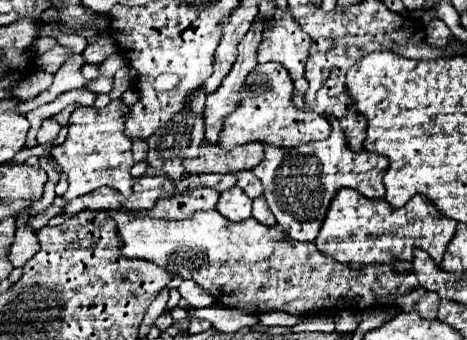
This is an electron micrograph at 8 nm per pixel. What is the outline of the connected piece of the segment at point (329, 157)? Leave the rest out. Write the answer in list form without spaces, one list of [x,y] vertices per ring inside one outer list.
[[[330,118],[332,134],[324,142],[308,142],[296,148],[266,146],[262,162],[254,168],[264,186],[264,198],[276,216],[282,230],[298,242],[314,242],[322,226],[324,214],[330,206],[332,194],[340,188],[356,188],[368,198],[384,198],[384,174],[388,170],[388,158],[370,150],[354,152],[344,136],[344,130],[336,118]]]

